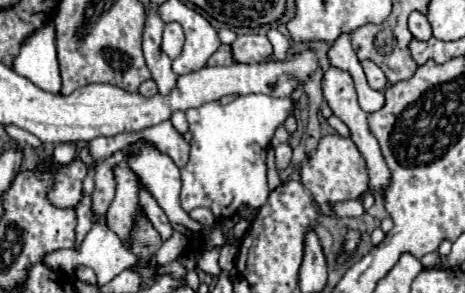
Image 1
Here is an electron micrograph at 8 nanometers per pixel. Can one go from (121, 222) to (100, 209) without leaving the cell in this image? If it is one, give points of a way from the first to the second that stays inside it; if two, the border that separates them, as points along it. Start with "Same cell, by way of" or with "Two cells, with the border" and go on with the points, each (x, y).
Two cells, with the border (106, 216), (115, 197), (114, 165), (125, 162)

